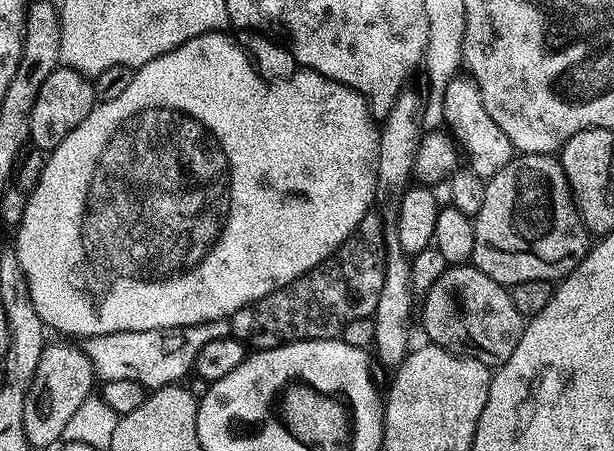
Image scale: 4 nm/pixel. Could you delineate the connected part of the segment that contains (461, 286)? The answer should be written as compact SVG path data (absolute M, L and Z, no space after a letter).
M472 264L450 266L432 284L430 290L425 291L422 302L422 330L427 334L433 345L449 350L452 354L461 354L464 358L480 360L486 366L497 368L503 366L516 352L516 344L520 344L520 336L526 331L527 319L512 304L512 296L507 287L501 286L492 276L484 276Z

